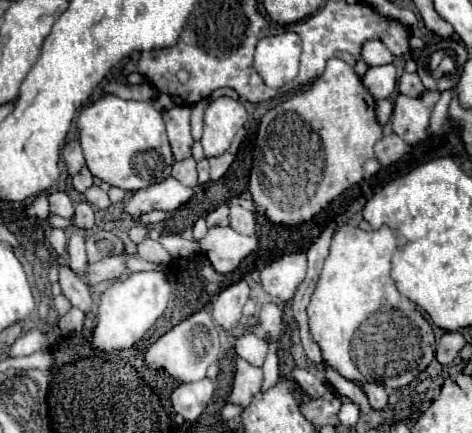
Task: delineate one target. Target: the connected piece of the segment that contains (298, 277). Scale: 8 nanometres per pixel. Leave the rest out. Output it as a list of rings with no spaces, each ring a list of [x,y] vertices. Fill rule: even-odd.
[[[283,255],[261,269],[261,287],[271,297],[287,303],[305,279],[305,255]]]

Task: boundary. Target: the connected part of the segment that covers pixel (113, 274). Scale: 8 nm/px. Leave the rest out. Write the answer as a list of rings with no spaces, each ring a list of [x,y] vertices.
[[[109,255],[95,265],[89,265],[89,273],[83,277],[85,283],[101,283],[107,279],[117,279],[123,271],[127,269],[125,265],[125,255]]]

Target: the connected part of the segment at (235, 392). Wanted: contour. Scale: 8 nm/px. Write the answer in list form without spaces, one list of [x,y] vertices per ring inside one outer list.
[[[235,357],[235,377],[233,377],[229,403],[247,407],[259,389],[261,389],[261,369],[249,365],[241,357]]]

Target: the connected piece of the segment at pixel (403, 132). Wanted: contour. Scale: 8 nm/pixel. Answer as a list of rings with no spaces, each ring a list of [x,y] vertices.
[[[427,91],[419,99],[397,95],[391,115],[391,131],[397,133],[407,145],[417,145],[427,137],[431,111],[439,101],[439,91]]]

